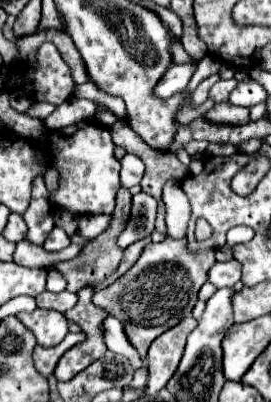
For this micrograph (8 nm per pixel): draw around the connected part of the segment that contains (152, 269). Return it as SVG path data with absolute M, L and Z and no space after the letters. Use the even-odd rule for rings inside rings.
M167 236L162 242L145 247L137 263L123 277L93 295L93 303L109 309L109 313L125 325L125 333L129 333L129 339L137 351L145 357L145 349L149 349L149 345L165 333L165 329L171 329L181 319L191 315L191 309L197 303L197 293L207 281L213 263L216 263L215 250L199 250L191 254L186 248L186 238Z

